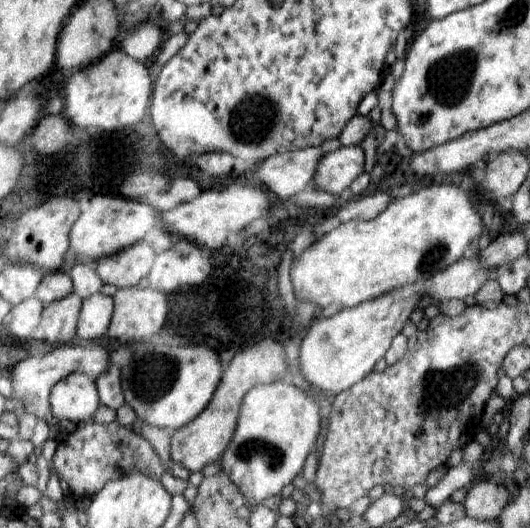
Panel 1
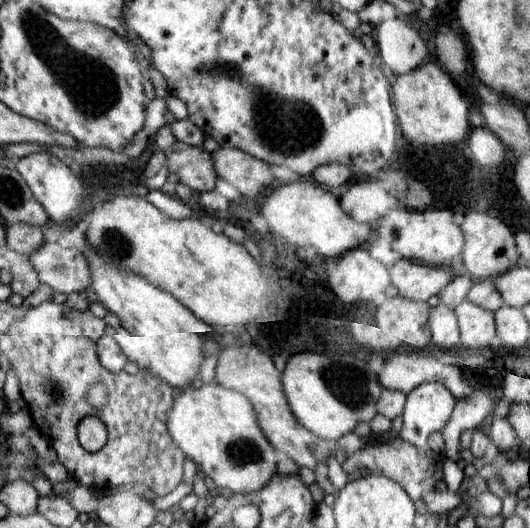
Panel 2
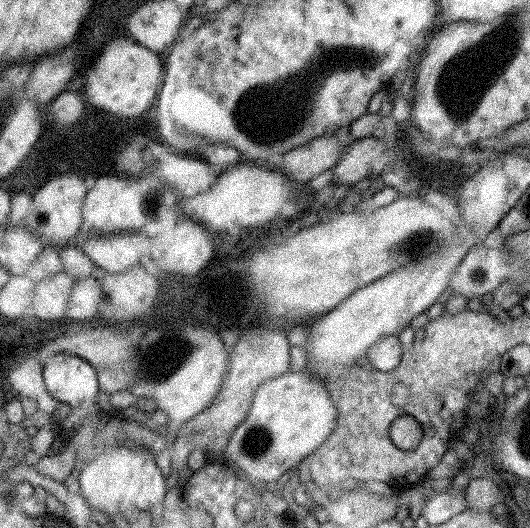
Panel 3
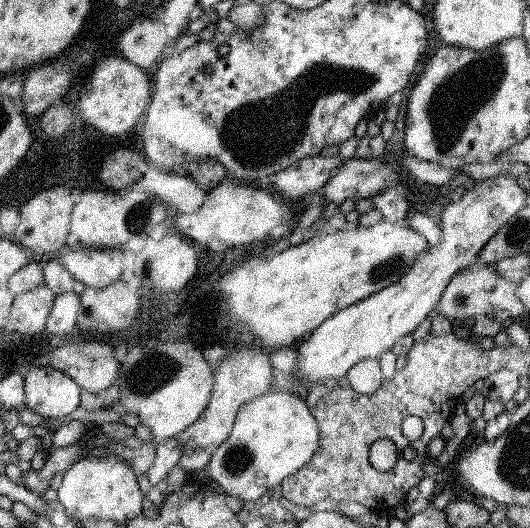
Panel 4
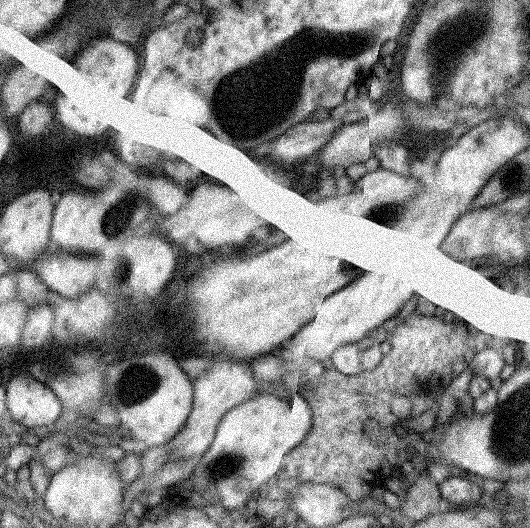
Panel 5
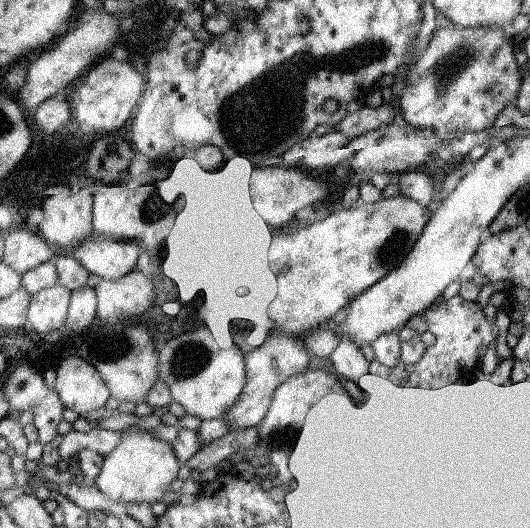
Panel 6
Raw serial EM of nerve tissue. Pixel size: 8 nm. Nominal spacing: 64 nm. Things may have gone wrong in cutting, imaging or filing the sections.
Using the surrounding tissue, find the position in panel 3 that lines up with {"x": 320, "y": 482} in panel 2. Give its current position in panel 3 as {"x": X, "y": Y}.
{"x": 181, "y": 466}

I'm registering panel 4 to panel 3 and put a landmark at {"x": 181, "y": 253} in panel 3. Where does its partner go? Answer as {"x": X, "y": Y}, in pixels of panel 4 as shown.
{"x": 165, "y": 271}

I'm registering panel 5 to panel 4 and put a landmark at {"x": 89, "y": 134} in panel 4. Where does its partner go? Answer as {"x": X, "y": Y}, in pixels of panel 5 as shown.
{"x": 66, "y": 136}

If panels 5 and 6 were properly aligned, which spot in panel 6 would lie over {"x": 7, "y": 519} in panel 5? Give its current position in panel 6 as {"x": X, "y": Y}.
{"x": 60, "y": 508}

